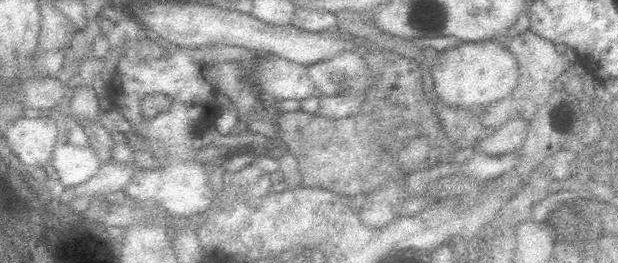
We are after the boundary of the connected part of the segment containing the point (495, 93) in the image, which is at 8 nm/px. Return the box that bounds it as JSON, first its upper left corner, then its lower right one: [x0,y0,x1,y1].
[432,43,518,107]

